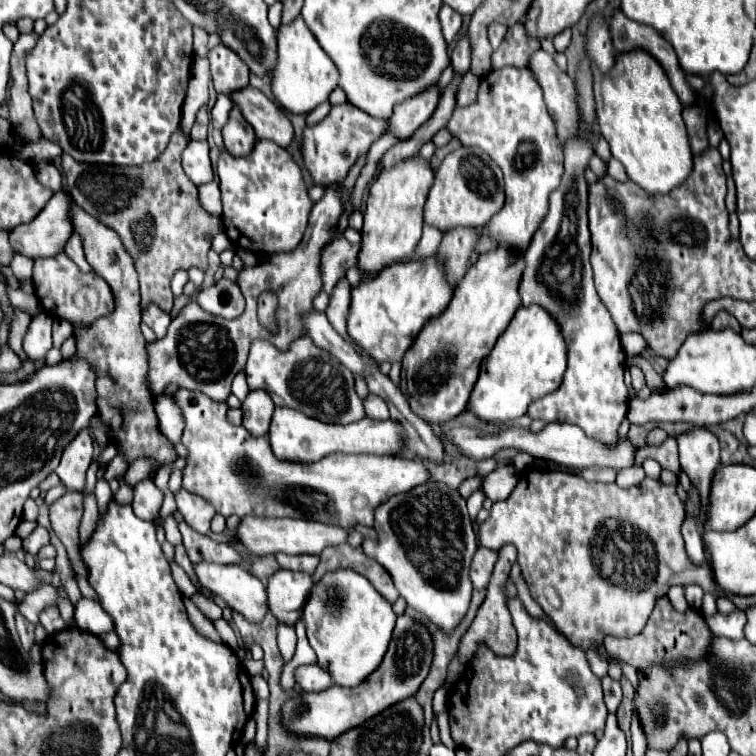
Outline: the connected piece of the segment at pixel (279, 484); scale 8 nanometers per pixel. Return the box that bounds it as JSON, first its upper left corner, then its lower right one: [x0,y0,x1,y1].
[176,390,430,546]

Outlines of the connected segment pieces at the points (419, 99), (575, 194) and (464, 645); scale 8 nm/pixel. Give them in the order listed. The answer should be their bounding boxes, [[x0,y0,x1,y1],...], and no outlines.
[[388,84,440,140],[520,138,628,444],[458,544,518,664]]

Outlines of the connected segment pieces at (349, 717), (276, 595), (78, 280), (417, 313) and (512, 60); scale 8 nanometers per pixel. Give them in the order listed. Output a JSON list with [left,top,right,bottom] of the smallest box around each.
[[282,614,434,740],[268,570,312,626],[34,252,114,324],[348,256,452,364],[490,22,540,70]]

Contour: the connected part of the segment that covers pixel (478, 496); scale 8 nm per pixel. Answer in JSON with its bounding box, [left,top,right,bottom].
[468,490,486,520]

